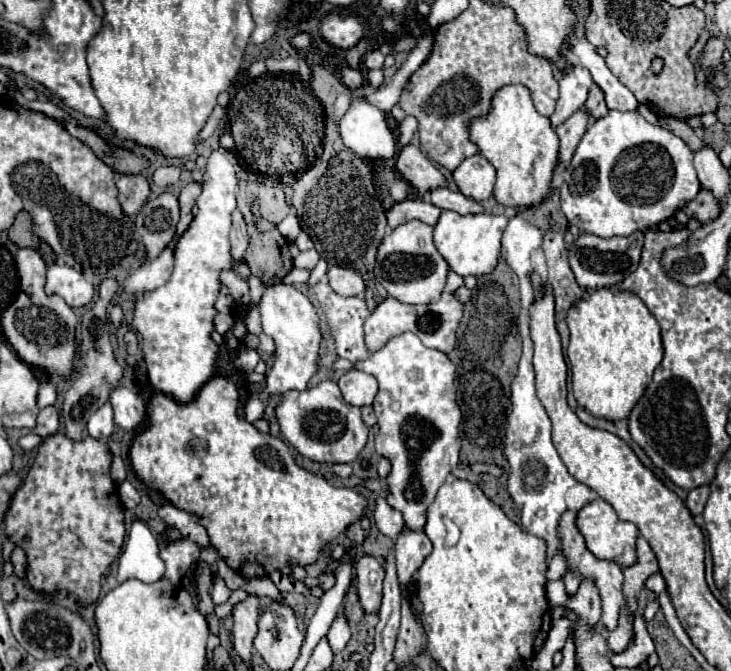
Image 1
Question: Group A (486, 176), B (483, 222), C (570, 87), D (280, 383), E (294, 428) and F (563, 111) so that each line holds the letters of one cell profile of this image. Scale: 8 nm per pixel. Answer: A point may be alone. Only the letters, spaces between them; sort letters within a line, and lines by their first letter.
A
B
C F
D
E

